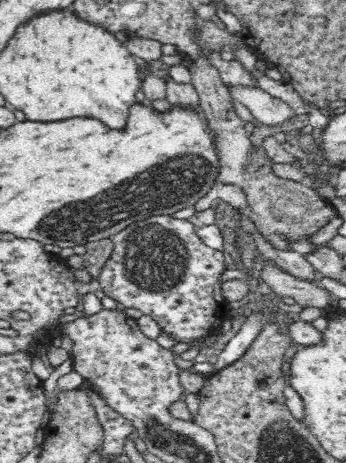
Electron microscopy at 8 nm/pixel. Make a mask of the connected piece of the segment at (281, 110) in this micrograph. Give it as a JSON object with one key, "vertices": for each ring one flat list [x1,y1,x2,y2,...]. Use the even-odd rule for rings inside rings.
{"vertices":[[228,84,228,92,236,101,243,103,258,122,278,125,294,116,292,108,256,86]]}

